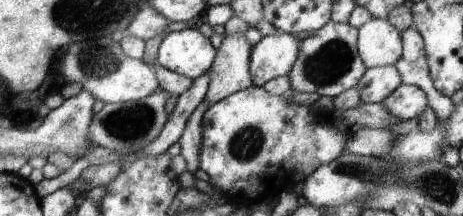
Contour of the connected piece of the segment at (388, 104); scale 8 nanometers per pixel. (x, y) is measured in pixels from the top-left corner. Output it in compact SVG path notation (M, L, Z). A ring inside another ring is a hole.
M401 85L380 104L400 121L416 118L430 106L426 92L413 85Z

